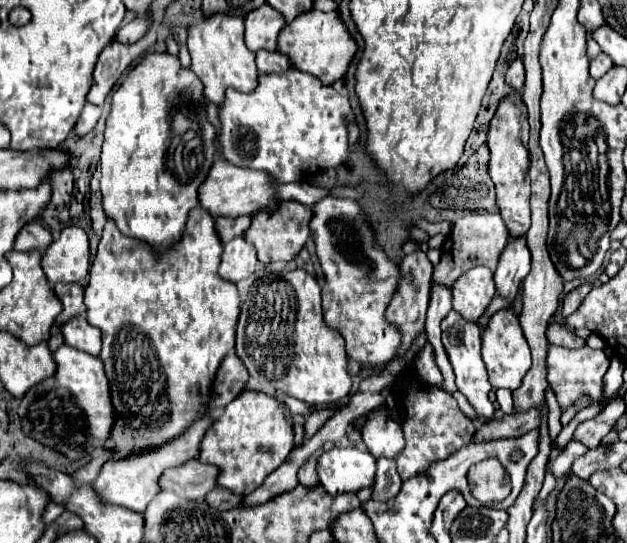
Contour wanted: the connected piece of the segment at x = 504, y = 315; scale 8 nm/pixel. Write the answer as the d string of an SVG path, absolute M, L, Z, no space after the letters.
M502 309L494 313L490 319L490 325L486 327L486 333L482 333L482 361L488 369L488 379L494 389L518 389L522 385L524 375L528 373L532 361L530 361L530 347L526 345L526 339L522 335L518 315L514 309Z

